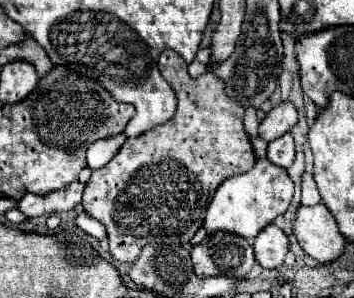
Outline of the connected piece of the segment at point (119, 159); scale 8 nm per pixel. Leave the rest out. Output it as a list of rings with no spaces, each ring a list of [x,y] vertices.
[[[164,50],[158,60],[158,68],[168,84],[178,96],[178,108],[172,120],[152,128],[136,138],[126,138],[118,154],[102,168],[92,172],[90,182],[84,188],[82,206],[86,214],[100,220],[108,230],[110,254],[132,264],[146,244],[188,244],[188,240],[198,232],[204,222],[206,208],[216,192],[216,188],[230,176],[244,174],[256,164],[252,142],[244,132],[244,108],[234,104],[226,92],[224,84],[210,70],[198,78],[190,78],[186,62],[174,50]]]

